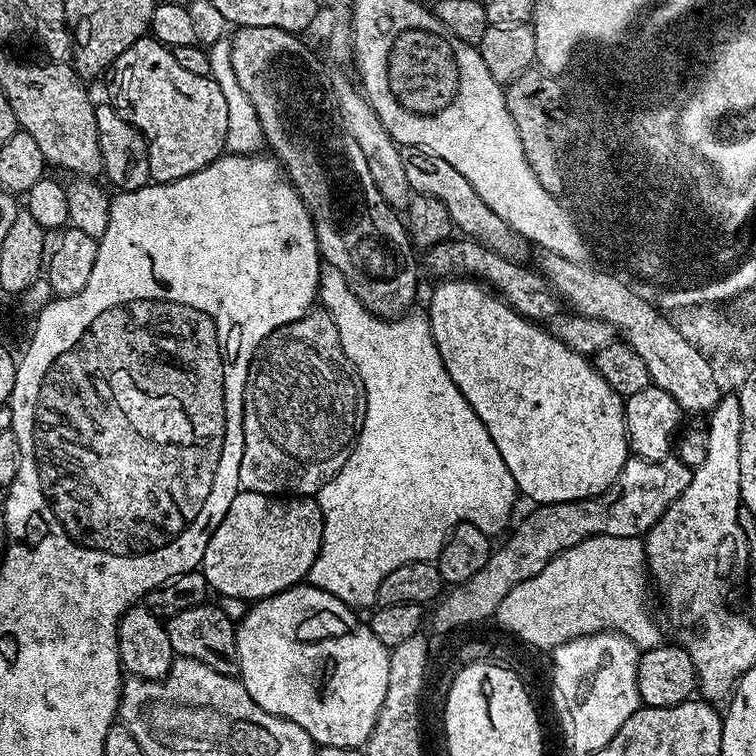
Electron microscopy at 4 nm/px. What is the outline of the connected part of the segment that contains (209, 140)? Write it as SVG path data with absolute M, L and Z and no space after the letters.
M145 34L112 63L108 80L109 101L114 102L116 113L138 128L148 143L150 174L157 184L186 178L206 166L210 166L225 151L226 98L218 90L218 82L209 76L190 74L178 66L173 49L151 35Z

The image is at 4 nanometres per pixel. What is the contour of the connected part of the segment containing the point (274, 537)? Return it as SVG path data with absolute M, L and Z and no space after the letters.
M237 492L206 546L202 571L209 589L255 602L295 588L318 558L323 525L319 499Z

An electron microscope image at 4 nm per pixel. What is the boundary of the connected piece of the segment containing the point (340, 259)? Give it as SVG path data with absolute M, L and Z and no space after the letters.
M237 27L230 39L234 74L238 74L238 83L250 94L250 102L254 102L258 122L262 122L265 145L269 149L272 147L271 155L280 161L280 167L287 172L312 216L323 263L340 271L356 291L357 298L375 316L395 320L405 315L416 300L416 287L420 284L421 269L418 260L412 257L414 245L401 213L384 199L378 186L374 186L362 149L350 138L340 119L340 109L332 95L332 82L329 73L324 73L323 62L300 41L303 39L297 33L281 28Z

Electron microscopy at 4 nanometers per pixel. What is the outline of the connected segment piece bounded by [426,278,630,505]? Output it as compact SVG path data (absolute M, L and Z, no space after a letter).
M444 278L432 292L428 300L426 315L430 322L430 330L434 334L434 342L438 346L438 354L458 390L470 402L474 414L482 418L482 426L490 430L490 438L494 438L494 446L498 446L498 454L502 454L504 471L514 483L520 487L524 496L532 499L533 505L537 504L561 504L562 502L574 502L585 500L591 496L602 494L618 478L622 466L628 461L630 449L628 447L628 431L624 425L624 400L602 378L602 374L596 368L595 363L589 357L580 352L575 352L566 342L562 342L547 327L541 326L537 321L528 320L522 314L511 308L507 302L501 300L491 288L485 286L481 281L471 278Z

